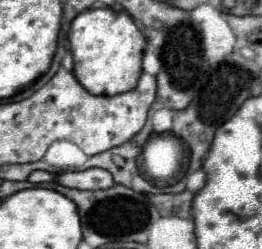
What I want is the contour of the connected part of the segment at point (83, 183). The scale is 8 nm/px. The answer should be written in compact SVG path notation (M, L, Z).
M89 168L81 172L59 172L55 182L77 190L105 190L115 184L111 174L103 168Z

